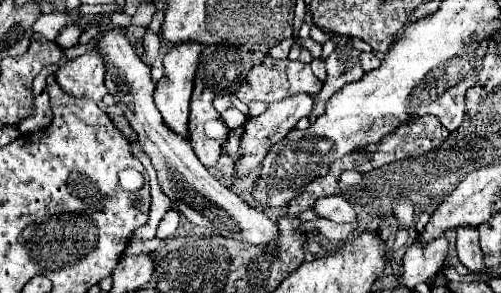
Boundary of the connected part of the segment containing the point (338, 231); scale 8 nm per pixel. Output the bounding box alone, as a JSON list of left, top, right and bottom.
[299,218,357,242]

